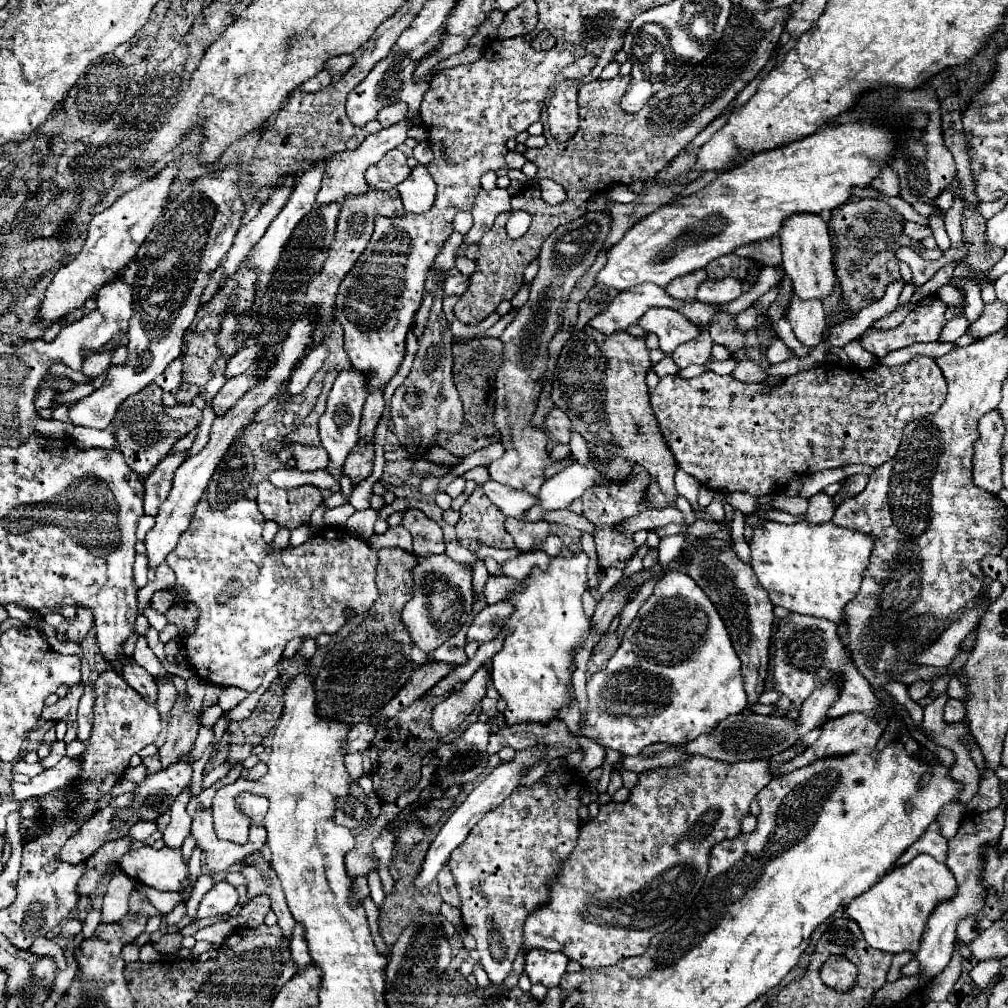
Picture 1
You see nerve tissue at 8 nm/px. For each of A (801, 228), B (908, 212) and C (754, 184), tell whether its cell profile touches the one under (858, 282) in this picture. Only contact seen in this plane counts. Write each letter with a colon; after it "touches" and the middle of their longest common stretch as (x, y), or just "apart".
A: touches (833, 260)
B: touches (895, 208)
C: touches (840, 205)

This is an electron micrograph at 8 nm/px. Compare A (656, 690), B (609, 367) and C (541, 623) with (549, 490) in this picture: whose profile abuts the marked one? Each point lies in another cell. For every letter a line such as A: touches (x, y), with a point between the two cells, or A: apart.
A: apart
B: touches (597, 467)
C: apart

